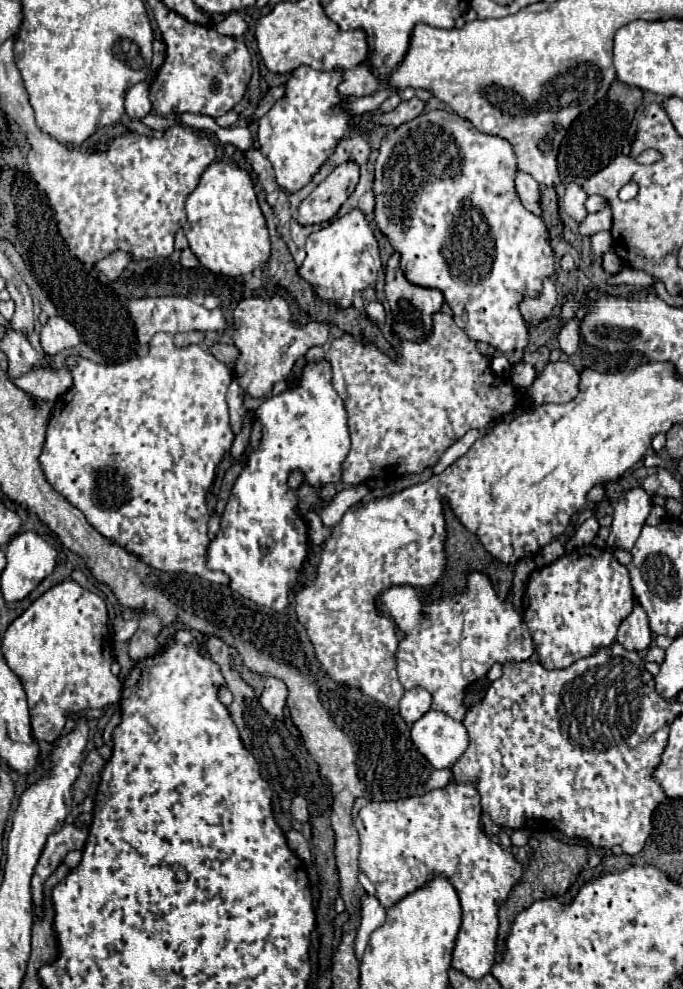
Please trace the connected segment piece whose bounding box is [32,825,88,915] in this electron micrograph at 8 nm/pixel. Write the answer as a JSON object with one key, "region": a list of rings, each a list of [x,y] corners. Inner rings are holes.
{"region":[[[74,825],[62,827],[58,833],[52,835],[52,839],[46,841],[46,857],[38,859],[34,877],[32,877],[32,895],[36,901],[36,915],[42,915],[40,903],[42,903],[42,883],[44,879],[62,863],[68,851],[82,849],[88,837],[88,829],[78,829]]]}

